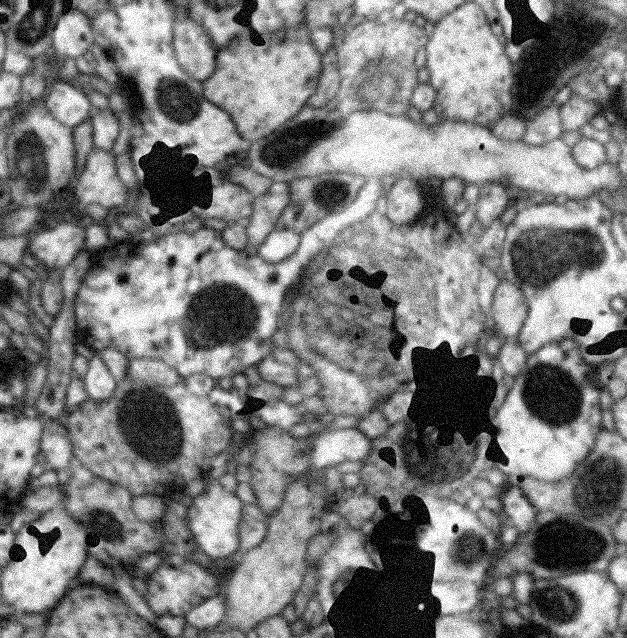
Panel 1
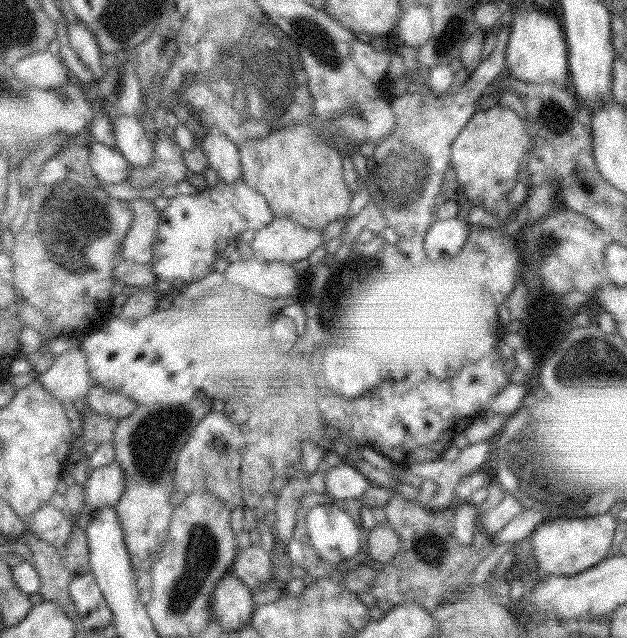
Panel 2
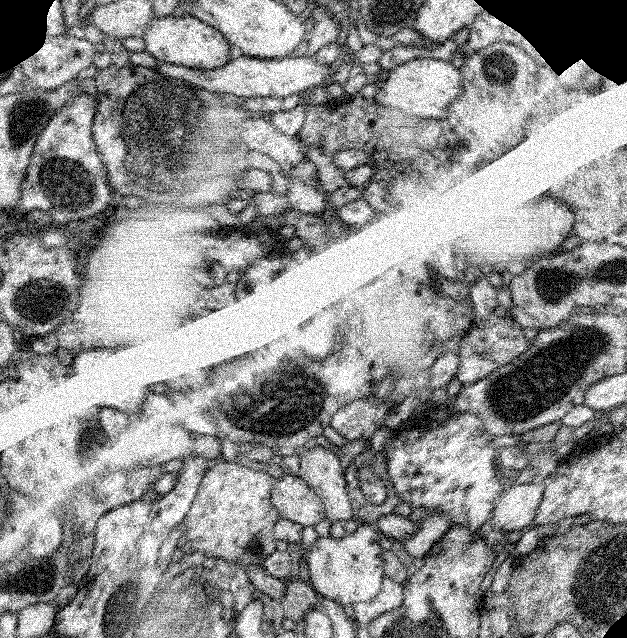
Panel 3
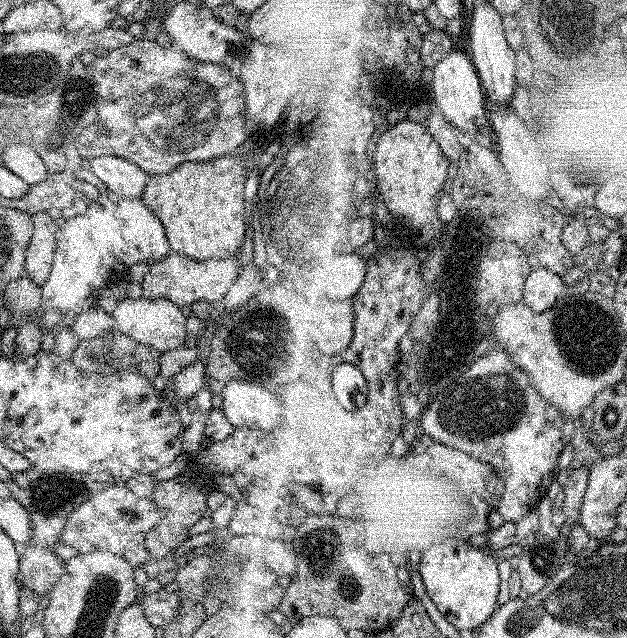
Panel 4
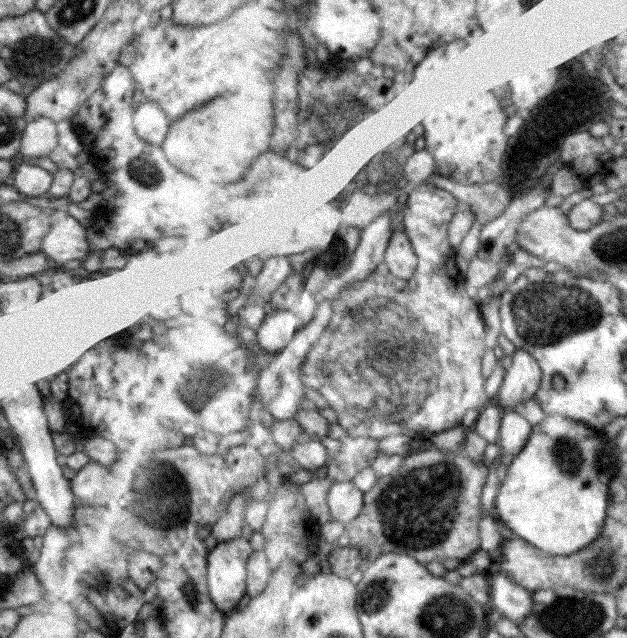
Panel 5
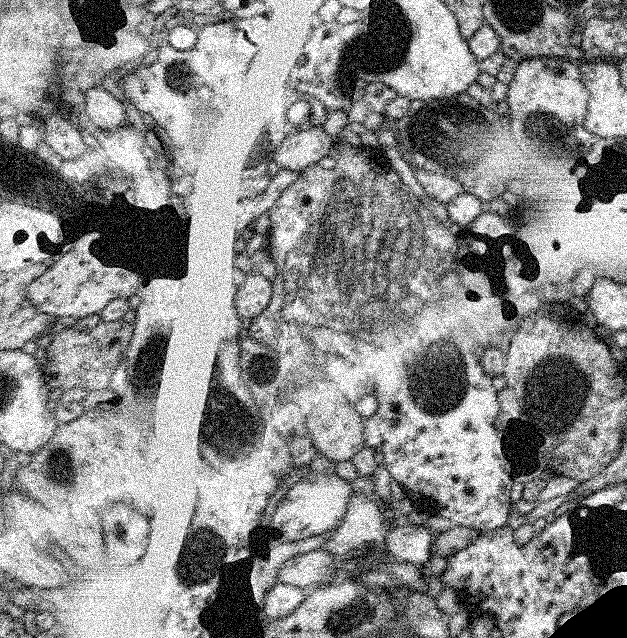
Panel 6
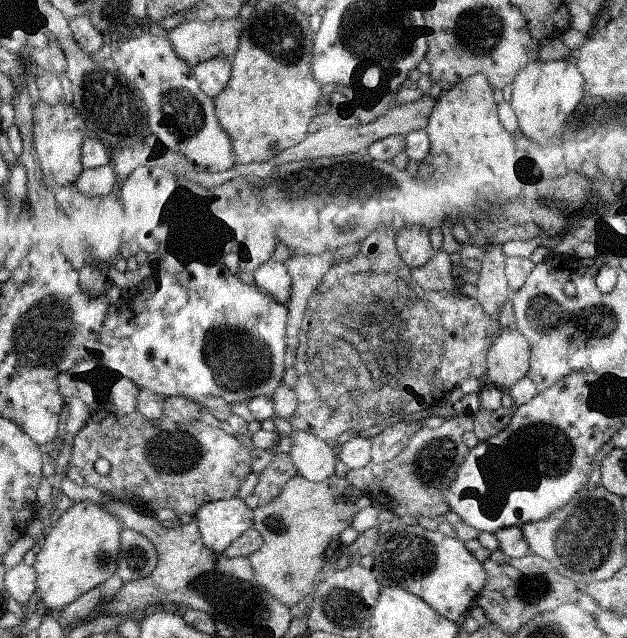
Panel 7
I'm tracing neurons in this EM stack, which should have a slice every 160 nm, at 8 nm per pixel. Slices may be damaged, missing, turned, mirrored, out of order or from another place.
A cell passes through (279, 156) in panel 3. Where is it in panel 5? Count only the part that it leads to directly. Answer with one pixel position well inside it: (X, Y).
(514, 432)

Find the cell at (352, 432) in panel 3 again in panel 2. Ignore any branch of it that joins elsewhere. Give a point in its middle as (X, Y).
(284, 329)

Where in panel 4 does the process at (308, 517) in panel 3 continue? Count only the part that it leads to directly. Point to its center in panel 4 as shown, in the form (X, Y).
(180, 280)

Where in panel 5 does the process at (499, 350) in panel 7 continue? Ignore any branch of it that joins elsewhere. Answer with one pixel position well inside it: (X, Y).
(525, 378)

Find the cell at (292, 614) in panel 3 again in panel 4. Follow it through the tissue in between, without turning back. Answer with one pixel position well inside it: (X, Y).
(60, 193)

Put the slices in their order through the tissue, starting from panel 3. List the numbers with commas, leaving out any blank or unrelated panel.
3, 2, 4, 5, 1, 6, 7

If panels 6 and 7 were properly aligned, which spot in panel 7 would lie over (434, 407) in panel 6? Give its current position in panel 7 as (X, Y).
(209, 338)

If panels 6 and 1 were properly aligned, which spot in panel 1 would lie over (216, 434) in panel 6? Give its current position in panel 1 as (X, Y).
(288, 142)

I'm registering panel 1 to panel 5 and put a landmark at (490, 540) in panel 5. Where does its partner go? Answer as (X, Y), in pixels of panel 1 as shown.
(499, 476)

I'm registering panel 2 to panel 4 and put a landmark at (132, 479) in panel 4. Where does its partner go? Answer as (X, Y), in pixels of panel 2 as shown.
(231, 405)

